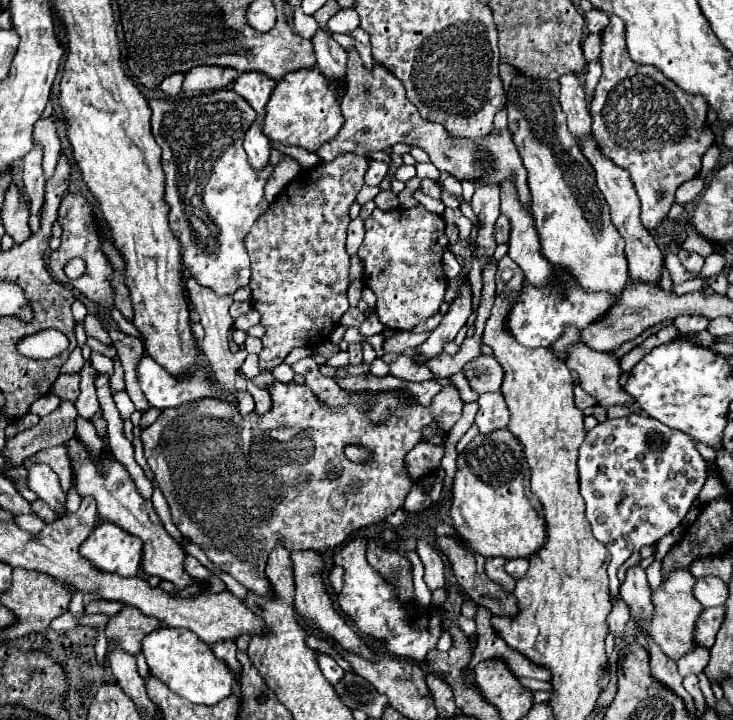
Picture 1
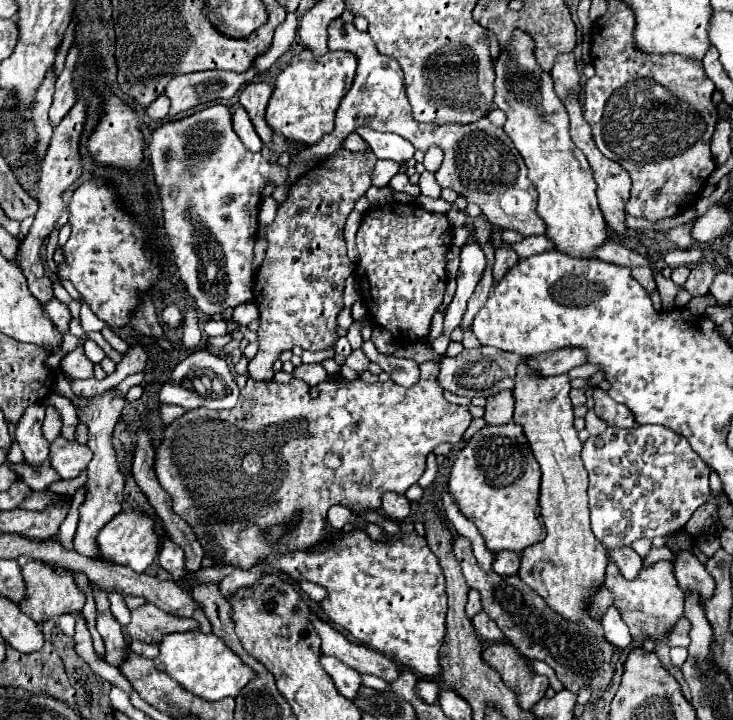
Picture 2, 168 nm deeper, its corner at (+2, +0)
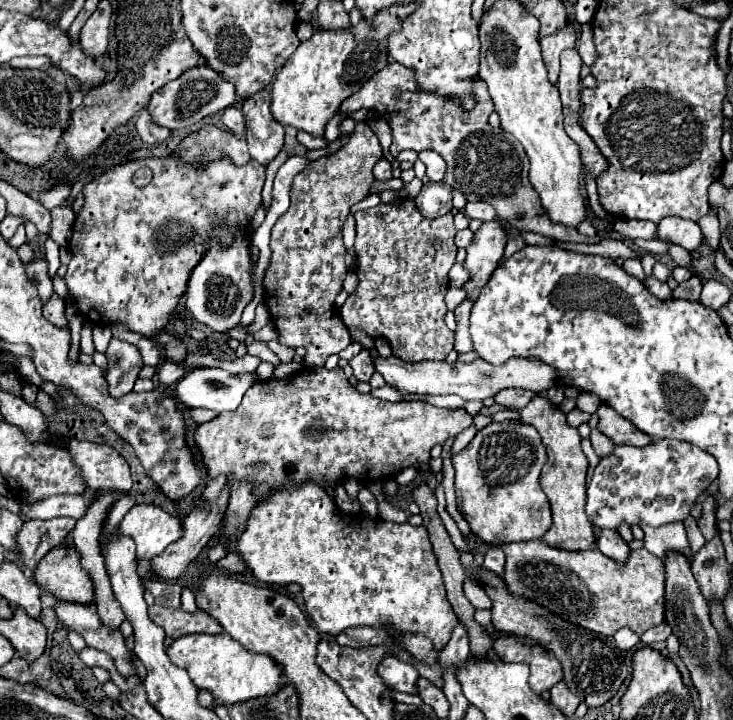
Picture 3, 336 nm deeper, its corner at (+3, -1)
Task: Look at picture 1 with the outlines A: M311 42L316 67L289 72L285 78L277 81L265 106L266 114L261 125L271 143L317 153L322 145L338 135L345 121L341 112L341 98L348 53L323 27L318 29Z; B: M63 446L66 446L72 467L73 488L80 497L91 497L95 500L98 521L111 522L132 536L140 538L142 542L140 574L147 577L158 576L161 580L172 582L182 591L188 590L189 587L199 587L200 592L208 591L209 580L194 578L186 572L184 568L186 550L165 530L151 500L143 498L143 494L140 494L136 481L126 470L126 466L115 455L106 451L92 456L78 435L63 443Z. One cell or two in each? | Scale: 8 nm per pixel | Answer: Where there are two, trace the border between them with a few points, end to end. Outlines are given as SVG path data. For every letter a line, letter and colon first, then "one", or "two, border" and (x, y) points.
A: two, border (316, 66), (327, 78), (342, 84)
B: one

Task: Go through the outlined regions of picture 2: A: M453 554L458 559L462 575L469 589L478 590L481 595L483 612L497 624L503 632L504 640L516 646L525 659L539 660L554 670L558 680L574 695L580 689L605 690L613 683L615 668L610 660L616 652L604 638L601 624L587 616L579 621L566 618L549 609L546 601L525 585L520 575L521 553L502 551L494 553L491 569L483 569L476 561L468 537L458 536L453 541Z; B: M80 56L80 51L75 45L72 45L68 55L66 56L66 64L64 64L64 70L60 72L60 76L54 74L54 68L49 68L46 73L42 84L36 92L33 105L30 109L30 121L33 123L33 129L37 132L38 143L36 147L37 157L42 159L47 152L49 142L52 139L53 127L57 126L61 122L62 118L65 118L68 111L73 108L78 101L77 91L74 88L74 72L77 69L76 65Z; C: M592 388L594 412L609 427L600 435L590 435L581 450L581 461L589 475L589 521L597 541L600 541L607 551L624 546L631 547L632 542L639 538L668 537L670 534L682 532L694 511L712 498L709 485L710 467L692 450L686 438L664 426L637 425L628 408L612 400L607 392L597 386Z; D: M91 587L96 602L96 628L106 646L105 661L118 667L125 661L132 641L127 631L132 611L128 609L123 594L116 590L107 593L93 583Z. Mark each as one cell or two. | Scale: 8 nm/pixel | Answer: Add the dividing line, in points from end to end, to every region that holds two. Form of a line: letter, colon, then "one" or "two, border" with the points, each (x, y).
A: two, border (491, 569), (505, 575), (519, 574)
B: two, border (57, 77), (52, 103), (48, 110), (48, 121), (53, 126)
C: two, border (637, 426), (630, 428), (609, 427)
D: two, border (108, 593), (109, 611), (119, 624), (128, 644)

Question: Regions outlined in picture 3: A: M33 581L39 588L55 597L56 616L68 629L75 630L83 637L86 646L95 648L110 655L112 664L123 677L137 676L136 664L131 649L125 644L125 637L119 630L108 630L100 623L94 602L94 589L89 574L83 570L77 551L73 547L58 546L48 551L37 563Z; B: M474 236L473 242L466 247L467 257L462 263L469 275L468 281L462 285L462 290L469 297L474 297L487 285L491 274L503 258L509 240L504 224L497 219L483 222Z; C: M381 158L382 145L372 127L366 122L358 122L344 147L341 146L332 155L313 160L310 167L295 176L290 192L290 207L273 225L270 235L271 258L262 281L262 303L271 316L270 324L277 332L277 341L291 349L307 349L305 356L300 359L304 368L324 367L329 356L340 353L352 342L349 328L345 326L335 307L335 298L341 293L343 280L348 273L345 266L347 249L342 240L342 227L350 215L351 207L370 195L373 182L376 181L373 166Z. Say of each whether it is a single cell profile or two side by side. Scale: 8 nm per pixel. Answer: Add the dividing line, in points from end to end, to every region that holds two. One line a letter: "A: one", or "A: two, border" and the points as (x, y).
A: two, border (57, 602), (67, 601), (81, 604), (93, 602)
B: one
C: one

